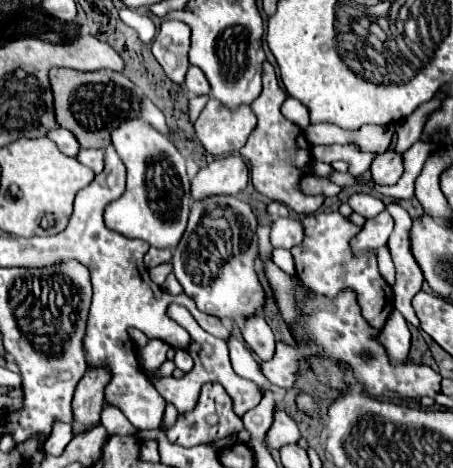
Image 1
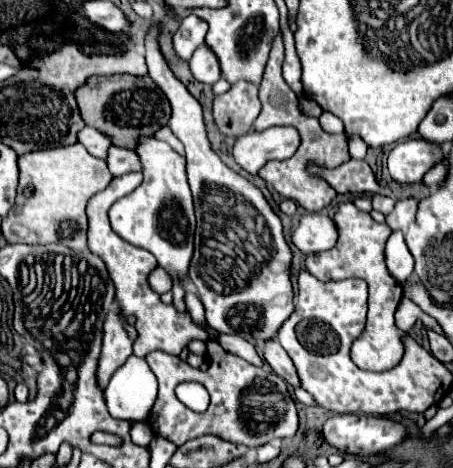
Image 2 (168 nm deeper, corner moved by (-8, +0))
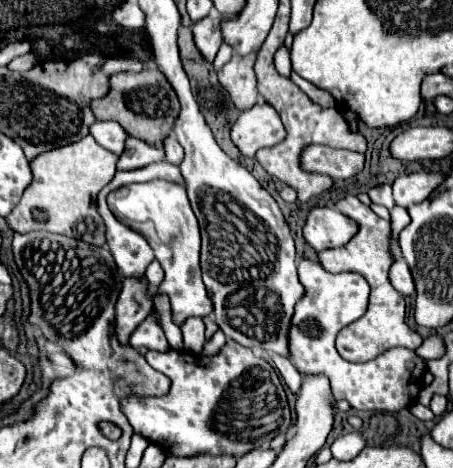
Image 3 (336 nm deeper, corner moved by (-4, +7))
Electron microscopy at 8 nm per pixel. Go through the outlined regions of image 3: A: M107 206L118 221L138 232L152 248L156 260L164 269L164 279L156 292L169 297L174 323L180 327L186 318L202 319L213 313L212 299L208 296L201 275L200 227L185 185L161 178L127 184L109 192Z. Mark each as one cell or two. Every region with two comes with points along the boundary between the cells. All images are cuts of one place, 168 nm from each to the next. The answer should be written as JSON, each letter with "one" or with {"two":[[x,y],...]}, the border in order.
{"A":"one"}

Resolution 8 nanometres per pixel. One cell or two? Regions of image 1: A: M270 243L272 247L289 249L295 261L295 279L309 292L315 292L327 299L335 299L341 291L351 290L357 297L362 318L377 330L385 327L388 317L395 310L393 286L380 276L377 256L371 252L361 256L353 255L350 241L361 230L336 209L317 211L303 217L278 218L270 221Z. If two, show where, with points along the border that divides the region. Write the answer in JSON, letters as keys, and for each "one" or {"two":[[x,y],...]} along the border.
{"A":{"two":[[300,217],[303,239],[290,249]]}}

